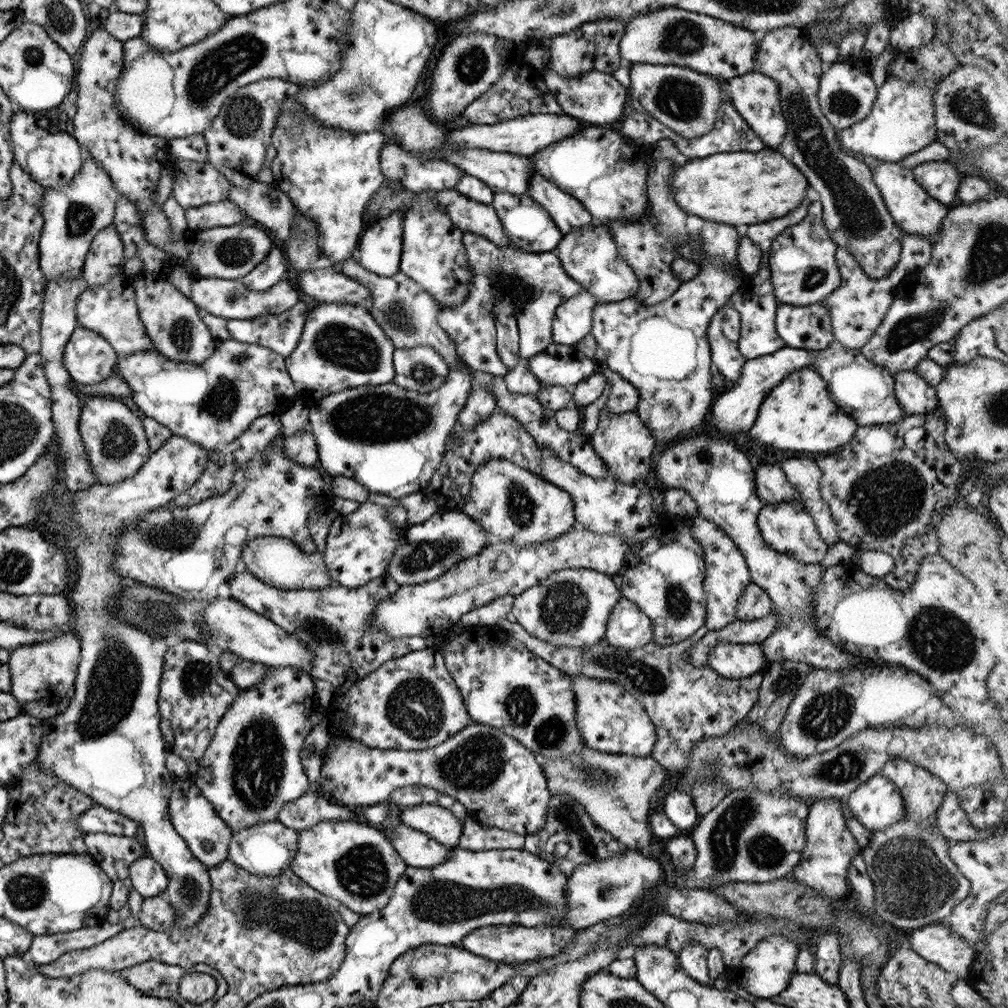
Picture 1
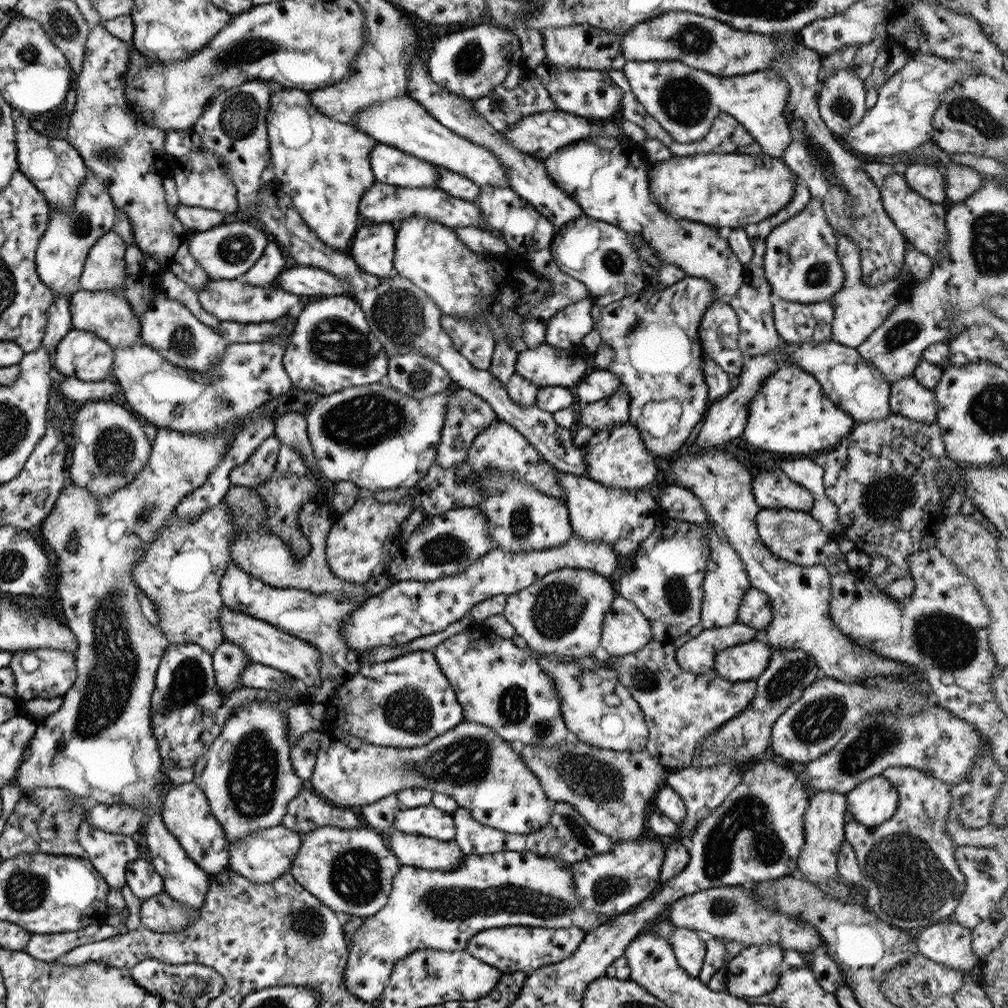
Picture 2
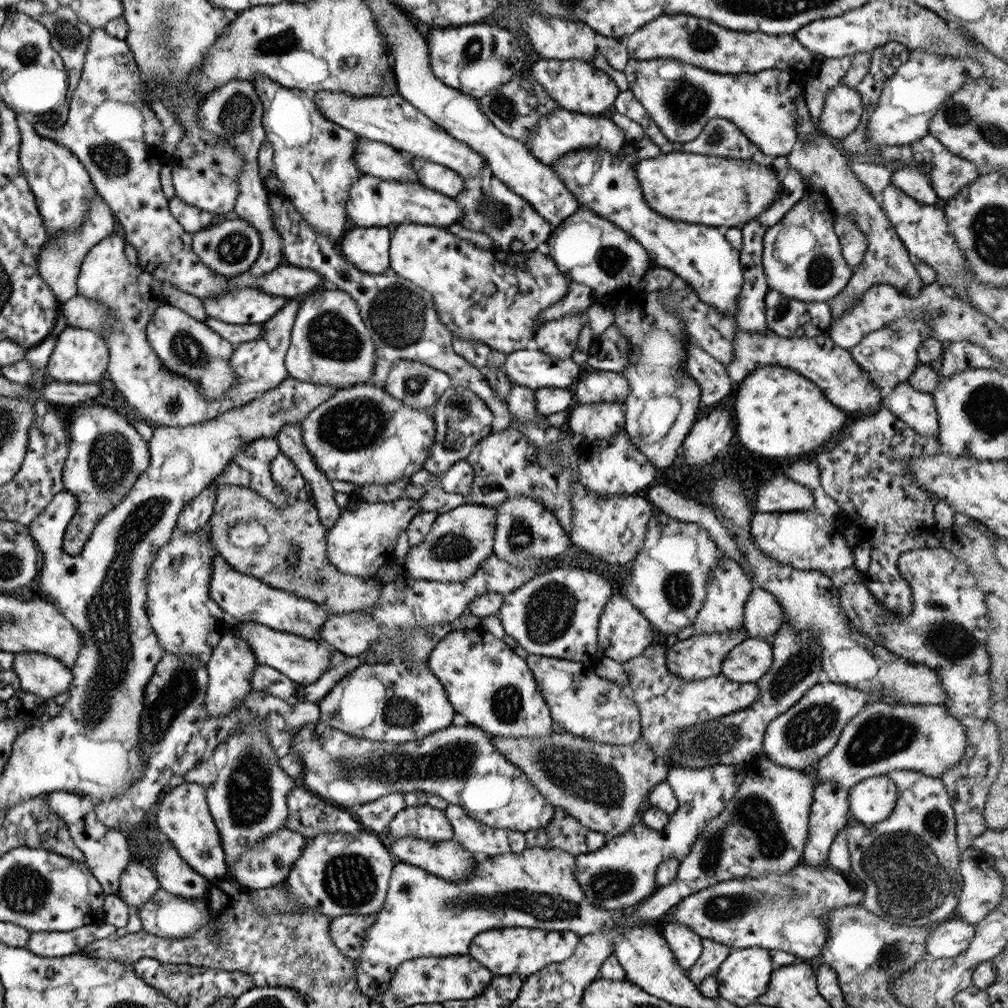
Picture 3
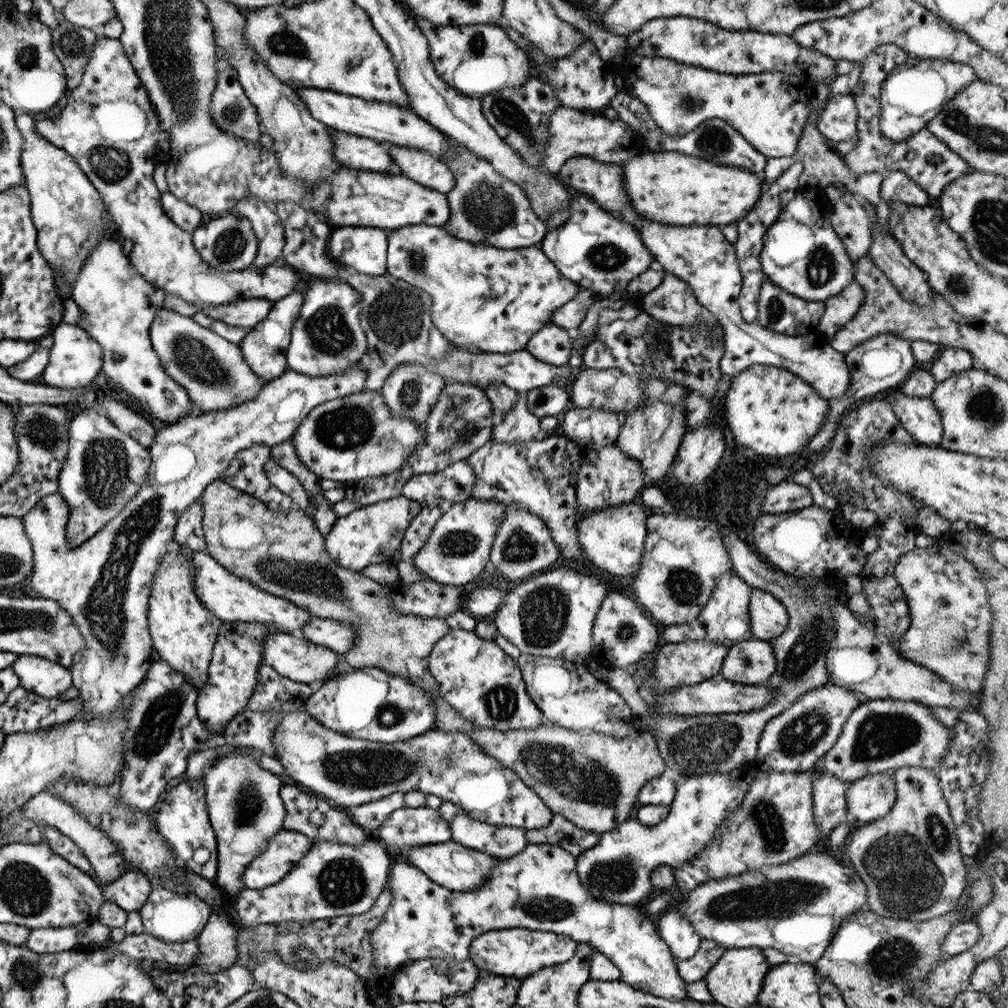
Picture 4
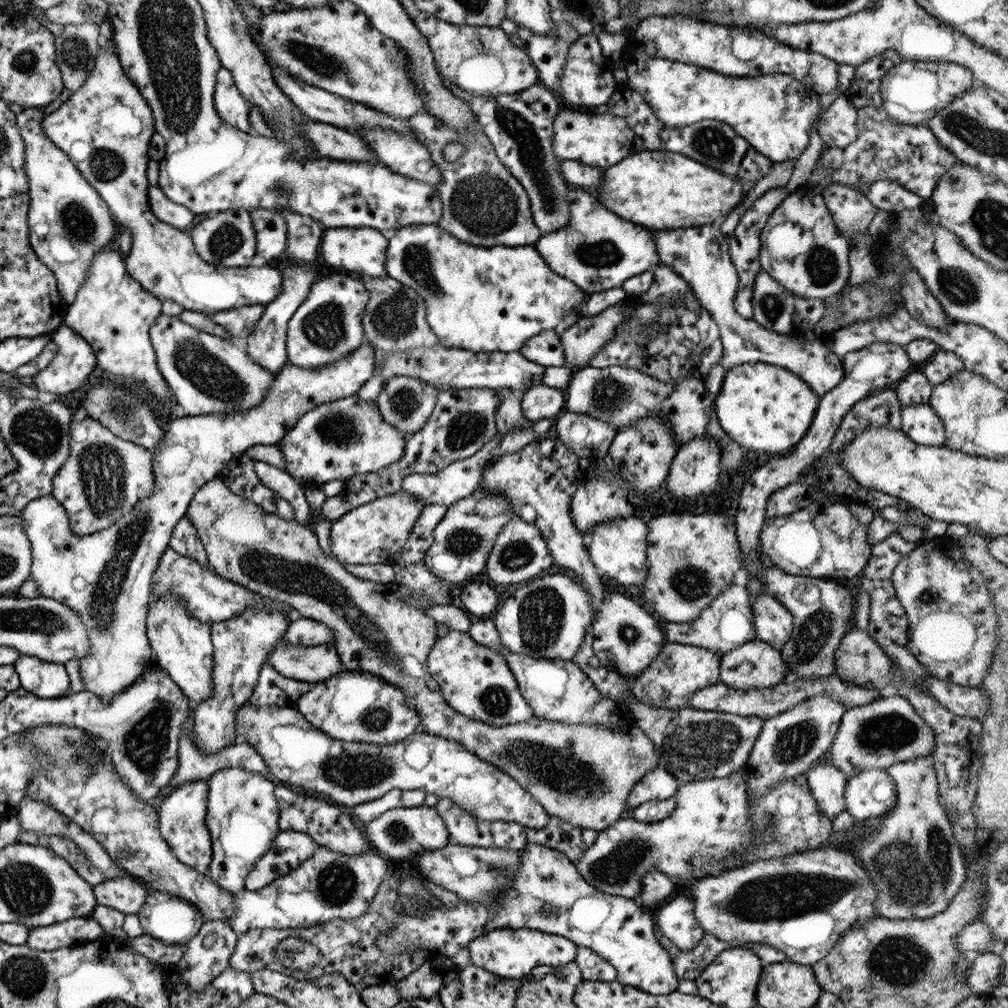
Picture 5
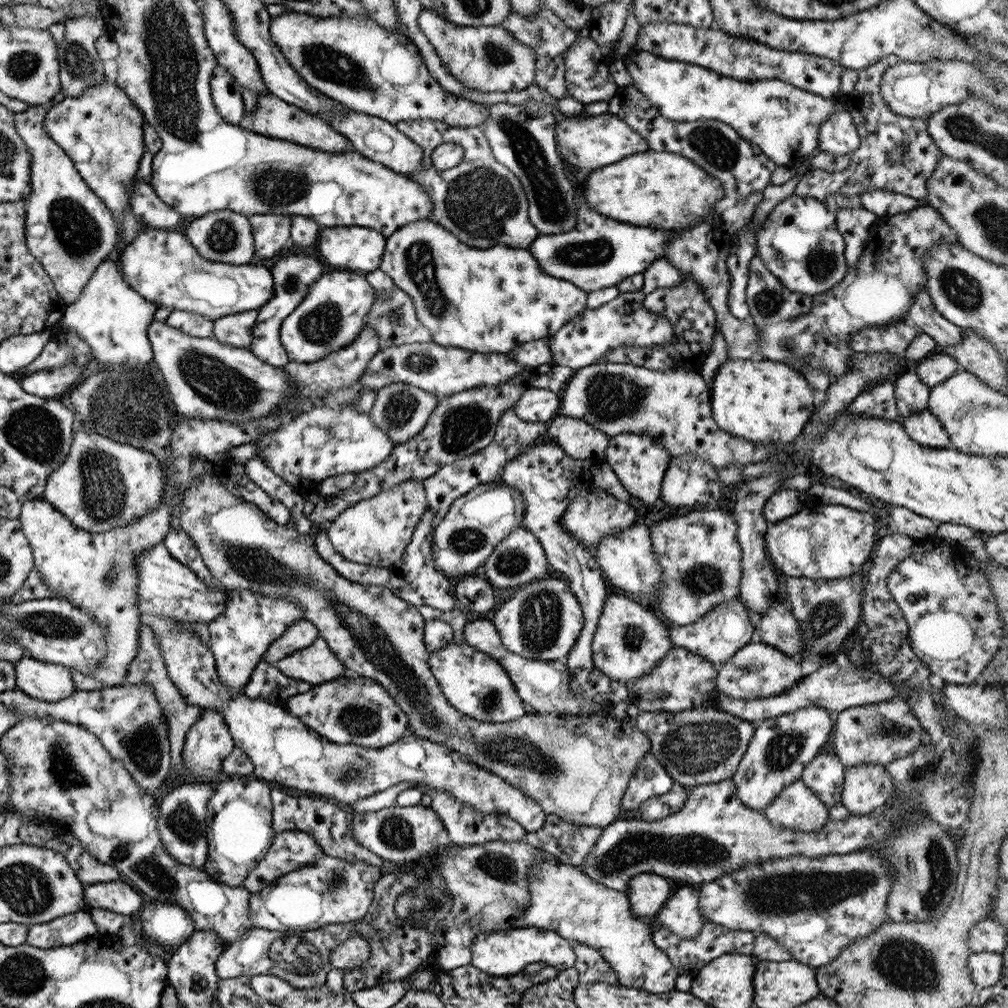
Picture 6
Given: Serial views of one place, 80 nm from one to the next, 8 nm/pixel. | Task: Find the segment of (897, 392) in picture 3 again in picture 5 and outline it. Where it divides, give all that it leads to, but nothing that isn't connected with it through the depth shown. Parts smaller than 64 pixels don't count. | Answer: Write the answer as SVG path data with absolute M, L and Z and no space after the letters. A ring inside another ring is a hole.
M928 403L900 407L900 429L921 446L942 446L944 428Z

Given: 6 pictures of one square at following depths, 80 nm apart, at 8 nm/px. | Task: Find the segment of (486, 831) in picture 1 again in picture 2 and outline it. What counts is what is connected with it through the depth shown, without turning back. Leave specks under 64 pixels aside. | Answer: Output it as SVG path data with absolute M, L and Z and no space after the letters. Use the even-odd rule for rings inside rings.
M458 807L451 815L454 842L463 854L491 854L502 850L524 850L525 835L508 834L479 824L464 808Z

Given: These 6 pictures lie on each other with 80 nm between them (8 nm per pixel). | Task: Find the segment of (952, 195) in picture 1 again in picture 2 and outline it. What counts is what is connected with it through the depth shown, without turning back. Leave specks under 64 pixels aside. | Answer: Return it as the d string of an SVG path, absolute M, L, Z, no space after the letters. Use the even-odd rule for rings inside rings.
M909 164L902 175L907 186L925 200L939 204L945 200L942 167L937 164Z

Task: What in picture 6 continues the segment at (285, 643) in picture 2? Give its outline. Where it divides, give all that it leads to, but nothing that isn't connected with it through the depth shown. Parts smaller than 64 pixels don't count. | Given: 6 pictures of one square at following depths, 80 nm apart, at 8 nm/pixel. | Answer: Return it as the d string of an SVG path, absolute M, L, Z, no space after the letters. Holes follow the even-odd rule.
M315 638L311 644L289 653L274 663L285 676L298 681L318 685L344 676L345 667L323 638Z

